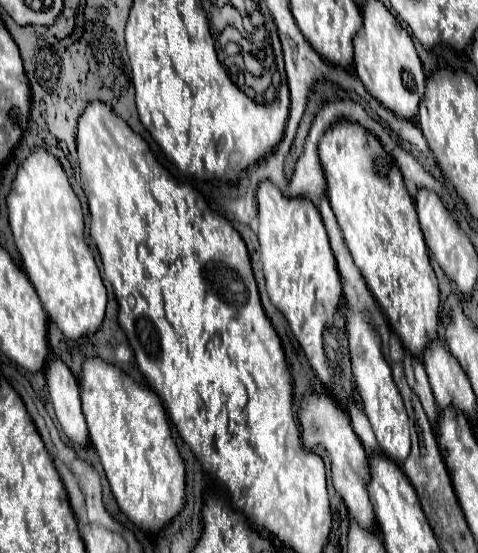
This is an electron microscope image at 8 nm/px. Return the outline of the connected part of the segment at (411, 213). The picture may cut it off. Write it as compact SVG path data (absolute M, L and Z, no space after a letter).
M339 121L323 133L319 159L327 177L331 207L355 265L403 347L419 357L437 339L439 287L429 263L415 203L403 185L401 171L379 139L351 121Z

